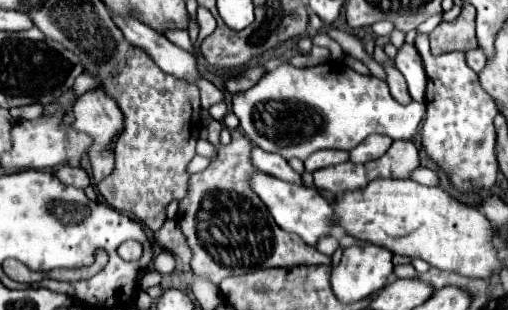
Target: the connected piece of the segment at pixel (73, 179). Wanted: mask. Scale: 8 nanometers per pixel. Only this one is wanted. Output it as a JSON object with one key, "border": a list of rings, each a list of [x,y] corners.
{"border":[[[63,165],[55,171],[55,175],[65,183],[65,185],[73,185],[73,187],[79,187],[79,189],[85,189],[89,185],[89,177],[87,177],[87,171],[85,169],[75,169],[75,167],[69,167],[69,165]]]}

